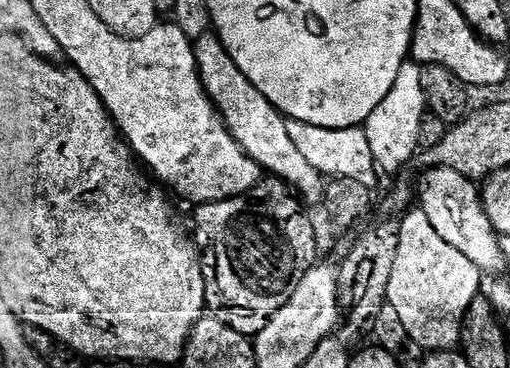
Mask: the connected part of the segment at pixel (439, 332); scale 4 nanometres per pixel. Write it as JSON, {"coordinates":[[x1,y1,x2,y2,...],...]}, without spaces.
{"coordinates":[[411,208,402,215,399,222,401,241,397,243,397,260,393,263,393,276,389,276,389,292,387,302,401,315,401,321,409,331,409,336,421,344,424,352,451,352,459,346,461,328,465,320,465,312,475,298,480,297,479,278,481,271,465,252,457,252,453,244,448,244,433,228,429,216,418,208]]}

